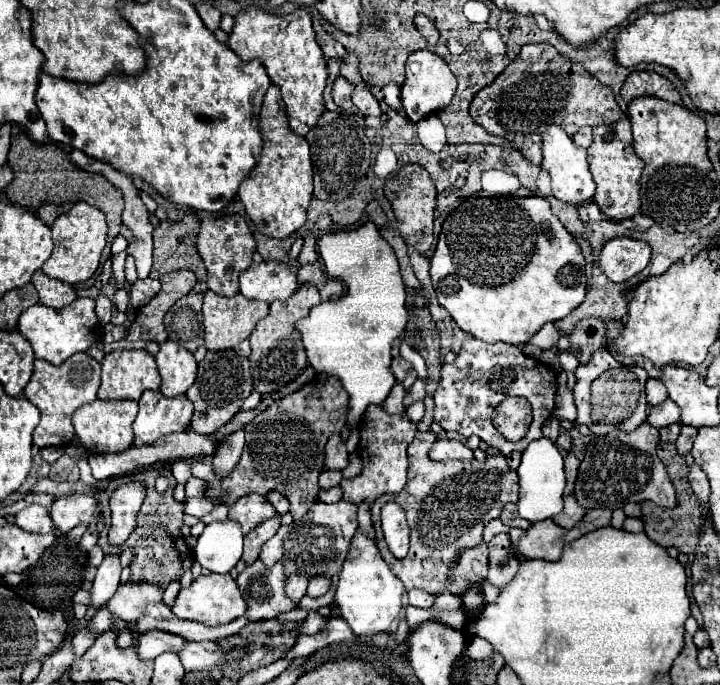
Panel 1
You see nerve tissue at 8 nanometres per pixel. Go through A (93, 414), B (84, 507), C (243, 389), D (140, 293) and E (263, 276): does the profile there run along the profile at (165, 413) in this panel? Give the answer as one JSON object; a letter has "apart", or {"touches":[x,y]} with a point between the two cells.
{"A":{"touches":[133,422]},"B":"apart","C":{"touches":[192,410]},"D":"apart","E":"apart"}

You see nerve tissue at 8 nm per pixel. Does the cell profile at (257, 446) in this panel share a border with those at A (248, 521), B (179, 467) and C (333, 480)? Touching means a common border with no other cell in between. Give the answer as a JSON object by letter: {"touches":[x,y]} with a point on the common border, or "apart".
{"A":{"touches":[246,495]},"B":{"touches":[194,463]},"C":{"touches":[319,479]}}

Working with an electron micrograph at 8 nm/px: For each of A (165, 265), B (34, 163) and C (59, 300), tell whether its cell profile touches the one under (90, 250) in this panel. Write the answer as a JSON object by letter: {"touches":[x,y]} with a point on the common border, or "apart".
{"A":"apart","B":{"touches":[106,224]},"C":{"touches":[55,278]}}

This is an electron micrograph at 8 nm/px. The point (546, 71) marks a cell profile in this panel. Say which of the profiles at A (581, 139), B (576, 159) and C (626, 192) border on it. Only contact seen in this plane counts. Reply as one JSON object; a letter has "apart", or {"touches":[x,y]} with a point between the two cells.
{"A":{"touches":[580,127]},"B":{"touches":[543,130]},"C":{"touches":[609,123]}}

